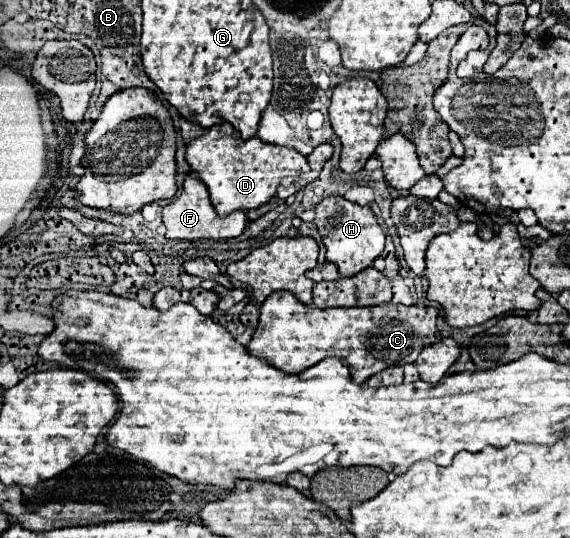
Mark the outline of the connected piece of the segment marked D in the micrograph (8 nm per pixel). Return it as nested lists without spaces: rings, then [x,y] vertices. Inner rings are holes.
[[[217,124],[205,130],[203,136],[191,140],[187,144],[187,162],[199,180],[205,182],[211,202],[219,216],[229,216],[235,210],[253,210],[261,204],[269,202],[281,178],[293,176],[297,178],[303,172],[309,172],[307,158],[287,146],[275,146],[261,142],[261,138],[253,136],[243,140],[237,130],[229,124]]]

